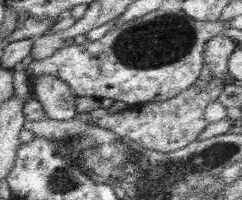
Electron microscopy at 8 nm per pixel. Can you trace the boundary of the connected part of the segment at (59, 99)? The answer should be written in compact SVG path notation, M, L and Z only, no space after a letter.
M41 75L34 83L34 95L41 101L46 117L56 121L68 121L76 115L75 93L61 79Z

